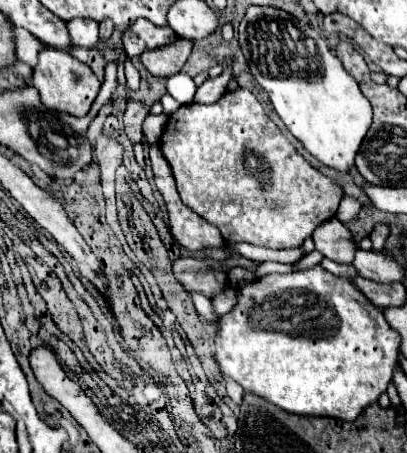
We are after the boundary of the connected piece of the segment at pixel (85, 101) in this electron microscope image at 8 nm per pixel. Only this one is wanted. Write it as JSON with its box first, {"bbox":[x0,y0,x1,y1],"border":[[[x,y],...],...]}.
{"bbox":[32,46,102,116],"border":[[[48,46],[38,54],[38,64],[34,66],[34,76],[32,76],[32,86],[40,92],[40,100],[42,104],[46,104],[46,108],[54,108],[56,112],[66,112],[72,116],[86,116],[92,102],[98,96],[102,82],[94,76],[88,64],[76,60],[68,52],[60,52]]]}

